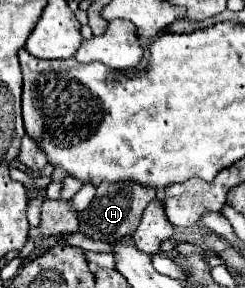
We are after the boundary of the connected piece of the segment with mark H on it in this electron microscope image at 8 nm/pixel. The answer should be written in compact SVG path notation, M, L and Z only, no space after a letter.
M99 185L93 201L89 207L79 215L81 225L79 231L89 235L91 239L99 241L119 241L123 237L131 237L131 233L137 229L141 221L141 213L145 211L147 203L151 203L157 197L157 189L145 189L143 185Z

